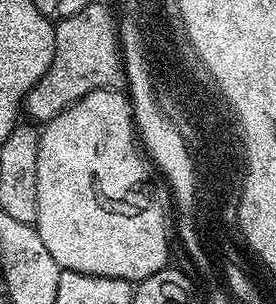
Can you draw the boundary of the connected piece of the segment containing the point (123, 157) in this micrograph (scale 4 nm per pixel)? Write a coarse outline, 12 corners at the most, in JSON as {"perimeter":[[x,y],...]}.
{"perimeter":[[131,101],[41,128],[37,231],[61,270],[167,266],[163,176]]}

